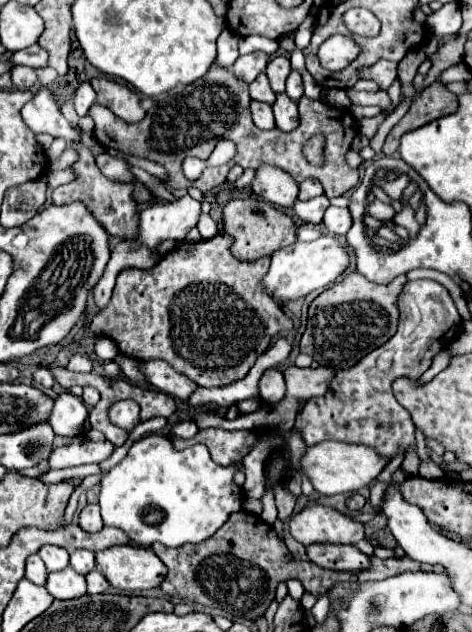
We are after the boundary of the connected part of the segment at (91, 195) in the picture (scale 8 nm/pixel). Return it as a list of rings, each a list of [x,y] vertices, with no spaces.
[[[81,132],[81,138],[77,142],[71,142],[71,146],[77,150],[77,156],[79,156],[77,162],[69,166],[69,170],[73,170],[73,174],[75,174],[75,180],[54,189],[51,194],[52,203],[63,205],[73,202],[73,200],[81,200],[89,206],[89,210],[95,214],[95,218],[99,218],[99,222],[107,228],[107,232],[111,236],[131,238],[131,234],[135,234],[135,218],[137,218],[135,216],[137,204],[131,198],[133,186],[123,184],[123,182],[113,182],[97,170],[95,158],[91,152],[91,146],[95,146],[95,144],[97,144],[97,138],[93,136],[93,132]]]

